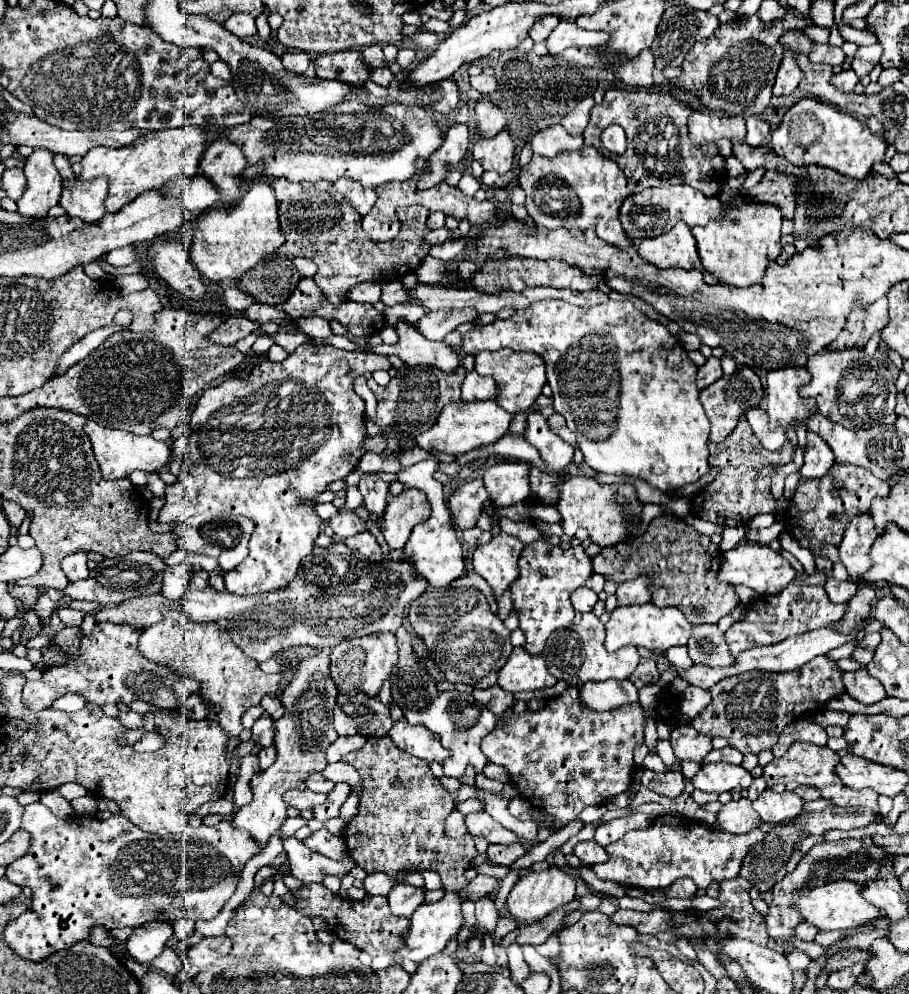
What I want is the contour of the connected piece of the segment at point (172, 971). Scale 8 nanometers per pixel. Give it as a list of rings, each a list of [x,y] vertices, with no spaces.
[[[166,947],[158,957],[154,957],[154,961],[150,963],[154,969],[166,973],[166,975],[178,975],[182,971],[182,959],[176,955],[174,949]]]

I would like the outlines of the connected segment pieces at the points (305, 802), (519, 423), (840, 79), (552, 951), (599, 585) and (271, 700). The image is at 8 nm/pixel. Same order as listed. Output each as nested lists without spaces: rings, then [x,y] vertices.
[[[304,789],[304,791],[298,791],[298,805],[288,805],[288,807],[296,807],[300,811],[304,809],[310,809],[310,807],[316,807],[320,803],[326,801],[326,795],[322,793],[312,793],[310,789]]]
[[[534,407],[527,409],[524,413],[518,413],[518,415],[514,415],[514,421],[512,421],[512,425],[510,425],[510,429],[508,429],[508,435],[524,435],[524,431],[526,431],[526,427],[528,427],[528,423],[526,423],[526,415],[530,413],[530,411],[536,411]]]
[[[852,69],[842,71],[842,73],[838,73],[838,75],[832,77],[832,85],[838,87],[840,91],[844,91],[844,93],[854,91],[854,85],[856,85],[856,83],[858,83],[858,77],[856,77],[856,73],[854,73]]]
[[[556,931],[556,933],[553,933],[548,940],[546,941],[546,943],[535,947],[536,951],[543,957],[546,958],[554,958],[554,957],[558,957],[559,955],[559,943],[558,943],[558,933],[560,931]]]
[[[592,573],[592,575],[588,577],[588,581],[584,583],[584,587],[592,589],[596,595],[600,595],[600,593],[602,593],[602,589],[604,589],[604,583],[606,583],[606,579],[604,579],[602,575],[598,575],[598,573]]]
[[[265,696],[260,705],[264,709],[264,711],[270,715],[274,720],[279,719],[283,713],[284,713],[284,708],[281,705],[281,702],[279,701],[278,696],[270,697],[270,696]]]

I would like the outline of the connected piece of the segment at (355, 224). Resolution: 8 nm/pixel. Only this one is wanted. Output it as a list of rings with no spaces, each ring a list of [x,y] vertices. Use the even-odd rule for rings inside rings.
[[[274,179],[272,189],[278,201],[278,219],[282,233],[286,237],[282,249],[276,255],[284,257],[308,257],[318,263],[318,287],[328,297],[332,305],[344,301],[348,289],[362,281],[386,281],[402,279],[410,271],[416,271],[422,259],[430,251],[430,243],[424,241],[424,235],[430,231],[426,219],[430,211],[422,205],[410,205],[398,209],[400,233],[388,243],[374,243],[362,231],[362,215],[358,215],[350,203],[334,189],[330,181],[318,183],[294,183],[290,179]]]

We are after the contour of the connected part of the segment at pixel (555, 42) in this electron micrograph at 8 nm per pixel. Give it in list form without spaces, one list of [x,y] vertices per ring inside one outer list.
[[[564,19],[558,23],[558,27],[546,39],[548,51],[552,55],[562,53],[568,47],[600,47],[600,45],[608,45],[608,43],[610,43],[608,33],[586,31],[586,29],[580,29],[574,21],[564,21]]]

